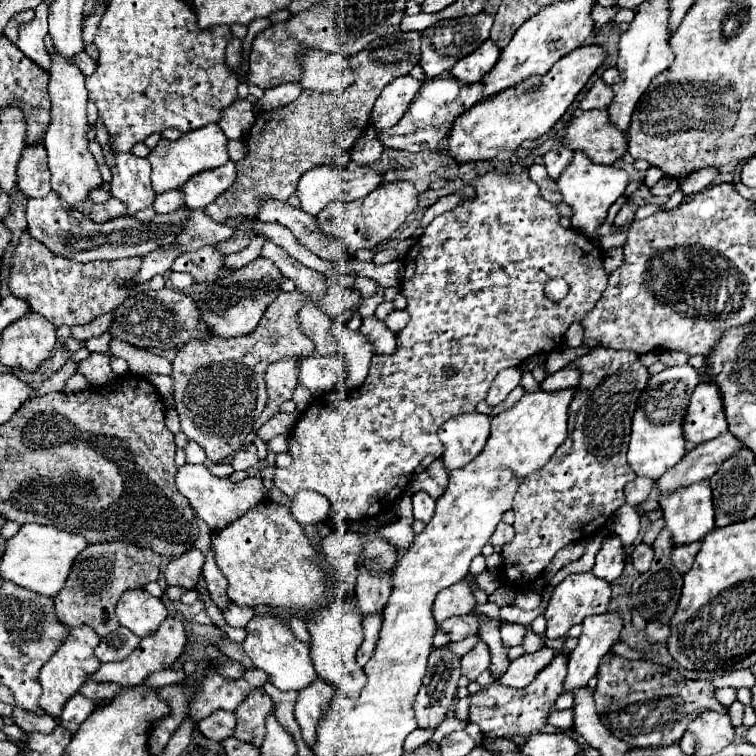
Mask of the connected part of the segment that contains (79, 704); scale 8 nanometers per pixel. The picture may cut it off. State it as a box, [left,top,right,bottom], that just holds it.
[58,694,96,734]

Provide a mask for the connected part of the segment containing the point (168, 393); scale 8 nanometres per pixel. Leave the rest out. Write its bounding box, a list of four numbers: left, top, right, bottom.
[146,374,174,406]

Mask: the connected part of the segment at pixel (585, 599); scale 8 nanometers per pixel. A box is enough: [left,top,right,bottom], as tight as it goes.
[544,572,610,638]

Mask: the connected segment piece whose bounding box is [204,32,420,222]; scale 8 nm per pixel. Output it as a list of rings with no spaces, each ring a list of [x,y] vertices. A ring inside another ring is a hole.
[[[396,32],[392,34],[390,46],[374,42],[364,52],[352,56],[350,62],[356,82],[346,92],[334,94],[302,90],[300,98],[292,104],[258,114],[246,136],[248,156],[236,162],[236,182],[220,194],[210,208],[204,208],[208,216],[216,222],[226,222],[236,216],[256,216],[266,198],[286,202],[290,194],[294,194],[300,176],[310,168],[320,164],[346,168],[350,164],[352,144],[366,128],[382,88],[398,76],[410,74],[410,70],[420,62],[420,32]]]

